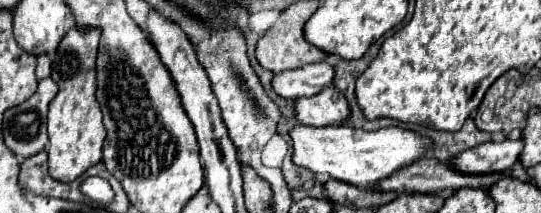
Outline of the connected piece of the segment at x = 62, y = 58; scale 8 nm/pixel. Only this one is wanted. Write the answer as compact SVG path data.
M72 28L64 36L64 42L60 42L56 54L50 56L52 80L60 86L60 92L50 104L46 117L47 133L50 138L46 152L48 152L50 176L60 182L76 180L102 158L102 142L106 138L106 130L102 126L100 106L96 102L98 40L100 40L100 30L88 30L88 34L80 34L80 30Z

